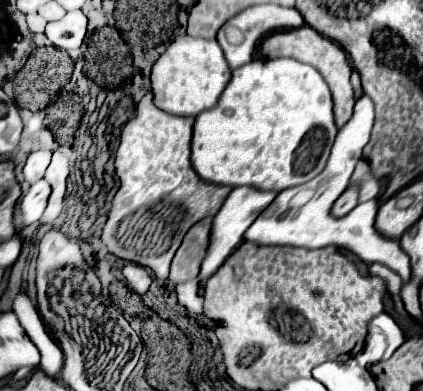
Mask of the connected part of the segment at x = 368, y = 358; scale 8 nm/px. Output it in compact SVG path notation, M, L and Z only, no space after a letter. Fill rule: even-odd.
M377 315L369 323L369 333L365 339L365 347L361 353L355 355L357 363L365 369L371 369L371 365L389 359L397 347L403 343L403 331L389 315Z

